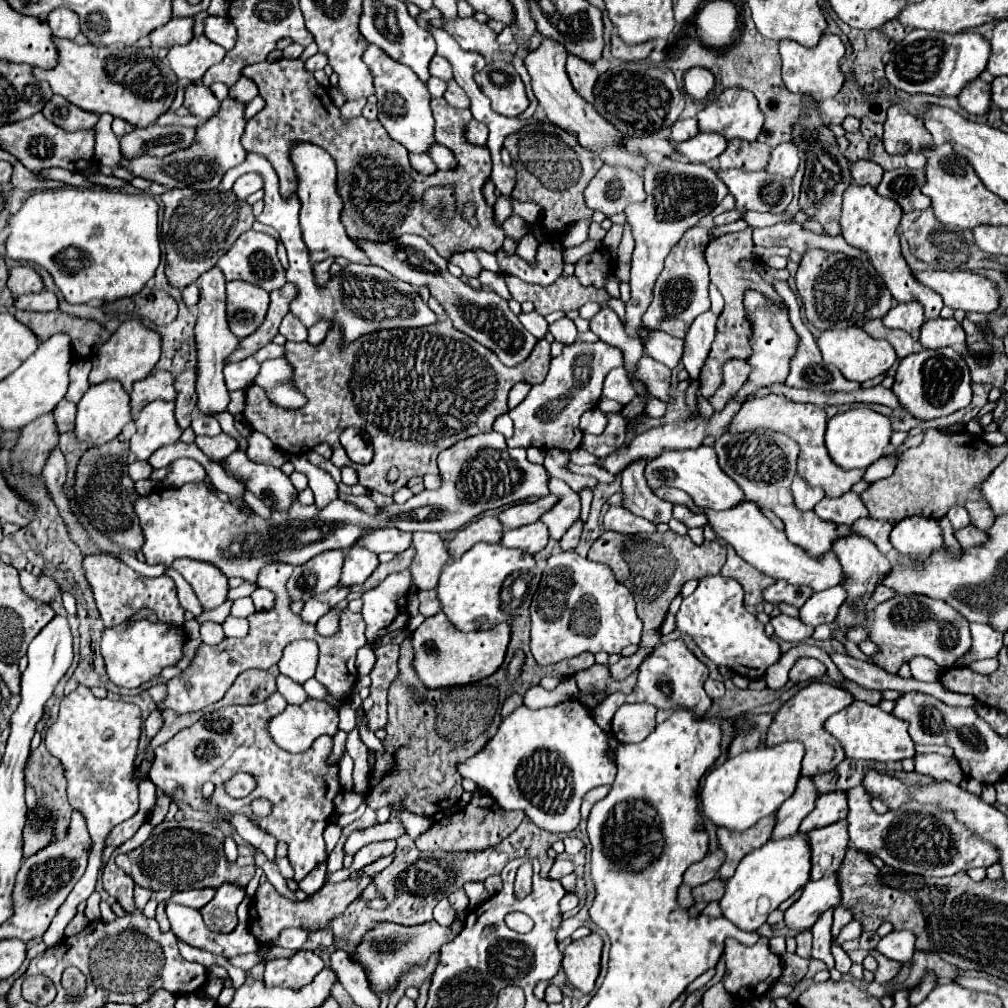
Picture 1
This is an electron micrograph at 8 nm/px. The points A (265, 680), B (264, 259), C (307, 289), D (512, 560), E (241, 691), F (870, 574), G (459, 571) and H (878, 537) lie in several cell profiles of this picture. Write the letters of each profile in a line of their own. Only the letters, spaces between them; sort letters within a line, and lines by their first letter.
A E
B
C
D G
F
H

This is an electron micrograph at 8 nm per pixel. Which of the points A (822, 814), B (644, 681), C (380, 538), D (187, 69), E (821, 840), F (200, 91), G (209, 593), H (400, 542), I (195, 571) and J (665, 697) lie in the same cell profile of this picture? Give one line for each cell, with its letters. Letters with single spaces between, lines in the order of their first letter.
A
B J
C H
D
E
F
G I

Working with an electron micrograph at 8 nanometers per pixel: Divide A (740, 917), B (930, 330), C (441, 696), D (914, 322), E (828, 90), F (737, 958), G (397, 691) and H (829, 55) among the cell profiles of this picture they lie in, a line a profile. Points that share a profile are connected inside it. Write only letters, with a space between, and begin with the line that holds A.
A
B
C G
D
E H
F

